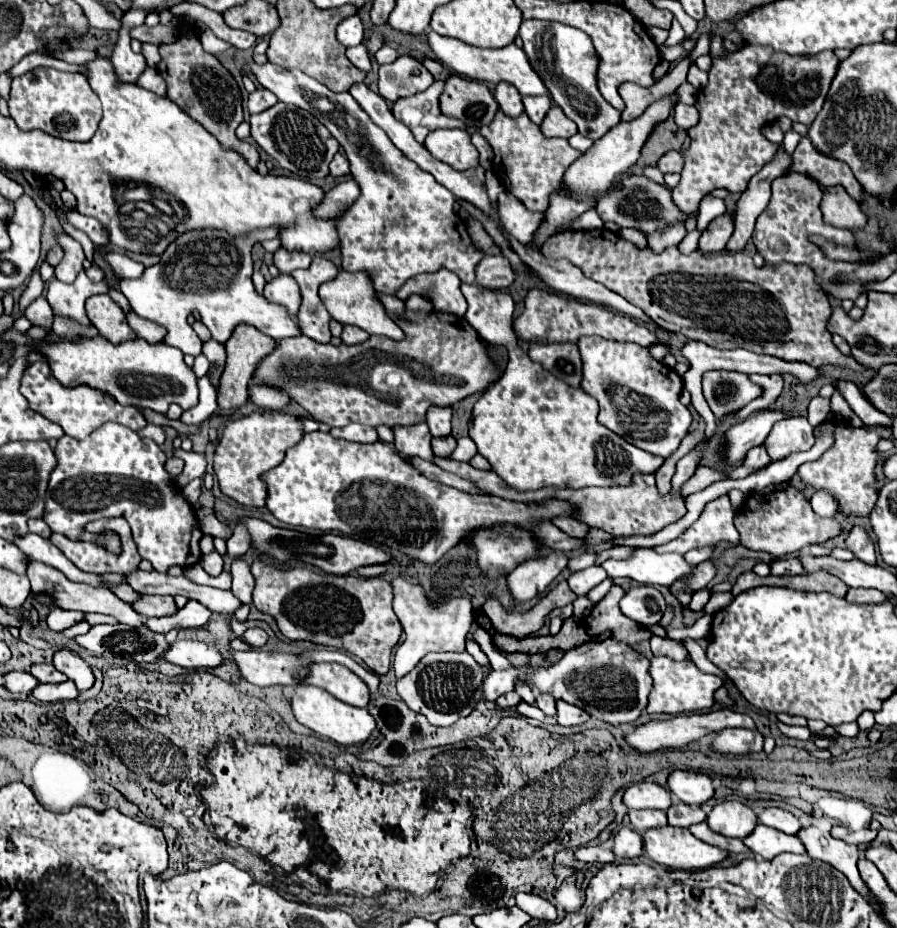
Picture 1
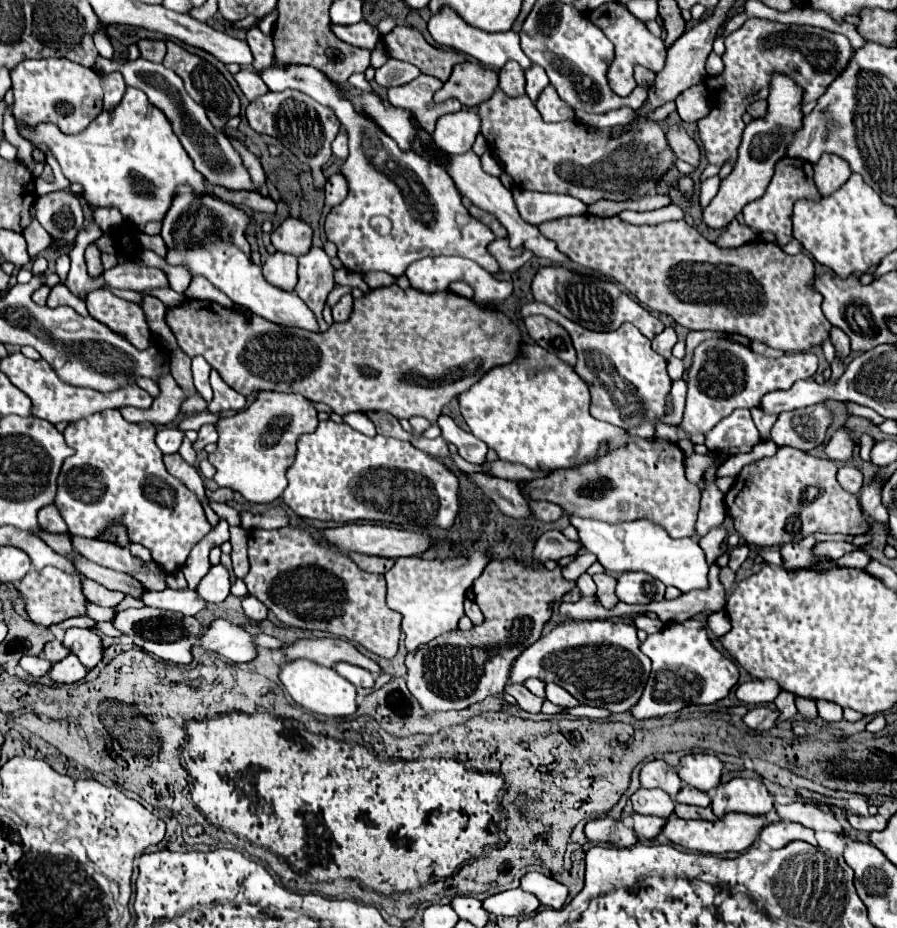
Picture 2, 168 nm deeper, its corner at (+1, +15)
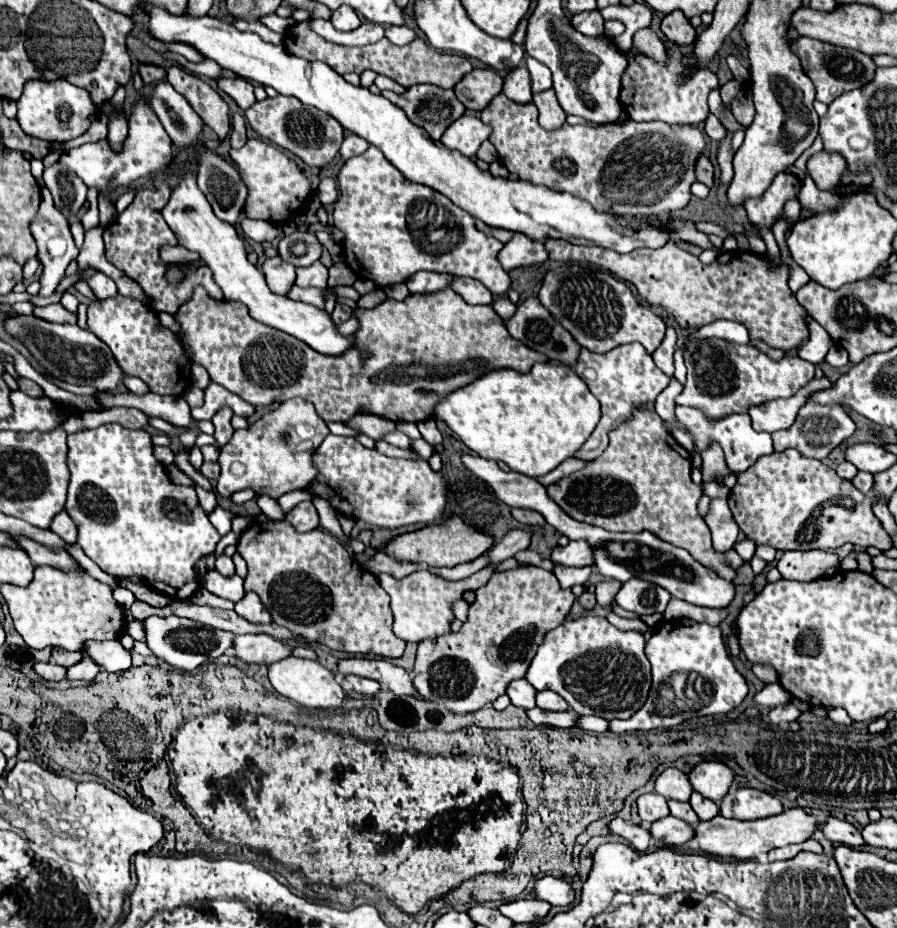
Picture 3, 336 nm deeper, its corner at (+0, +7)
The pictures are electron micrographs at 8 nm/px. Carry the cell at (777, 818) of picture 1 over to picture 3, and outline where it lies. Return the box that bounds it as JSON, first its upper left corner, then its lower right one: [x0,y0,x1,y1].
[819,818,865,846]

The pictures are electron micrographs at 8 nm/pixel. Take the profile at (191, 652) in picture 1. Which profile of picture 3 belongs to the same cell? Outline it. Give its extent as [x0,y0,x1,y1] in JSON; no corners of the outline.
[235,634,293,664]

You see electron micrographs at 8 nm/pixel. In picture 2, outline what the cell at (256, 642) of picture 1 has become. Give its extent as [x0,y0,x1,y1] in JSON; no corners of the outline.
[242,596,268,622]

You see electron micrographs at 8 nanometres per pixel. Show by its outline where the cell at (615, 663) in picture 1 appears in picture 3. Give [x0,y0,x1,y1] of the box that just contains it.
[525,614,651,720]

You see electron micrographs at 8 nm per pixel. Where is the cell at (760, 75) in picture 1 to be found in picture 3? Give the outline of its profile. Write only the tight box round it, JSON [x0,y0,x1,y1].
[791,36,877,104]

